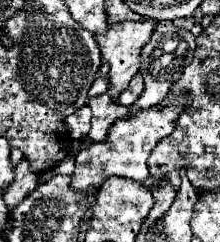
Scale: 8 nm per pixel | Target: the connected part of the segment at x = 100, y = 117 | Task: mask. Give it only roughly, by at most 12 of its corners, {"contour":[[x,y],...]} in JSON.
{"contour":[[90,97],[92,129],[88,139],[104,141],[128,107],[110,97]]}

